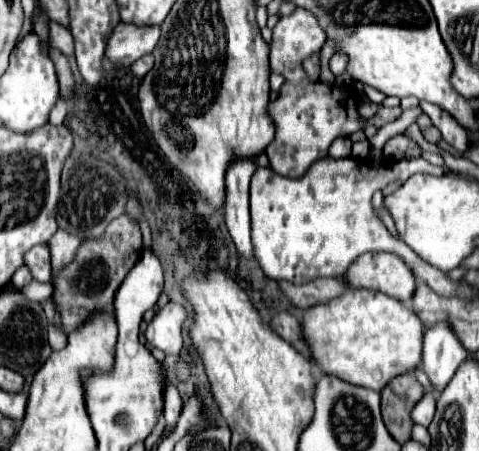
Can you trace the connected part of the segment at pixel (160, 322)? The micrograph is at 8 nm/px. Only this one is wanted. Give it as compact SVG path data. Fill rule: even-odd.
M169 301L161 311L155 313L153 321L149 323L145 335L147 341L161 349L165 355L179 355L183 347L181 329L187 323L187 311L183 305Z

